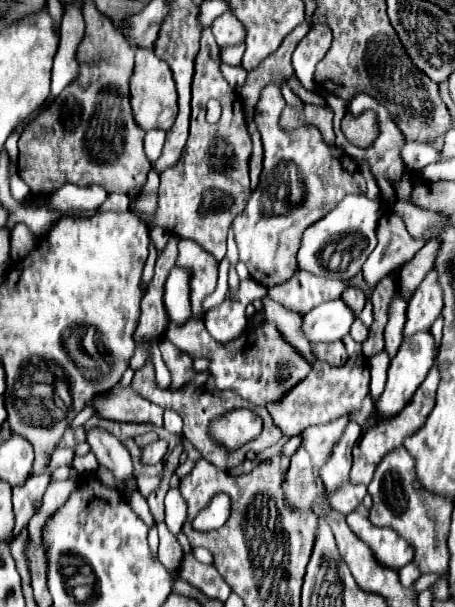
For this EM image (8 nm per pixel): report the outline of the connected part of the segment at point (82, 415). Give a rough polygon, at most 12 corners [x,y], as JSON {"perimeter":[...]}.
{"perimeter":[[91,401],[71,422],[76,428],[84,425],[94,415]]}

